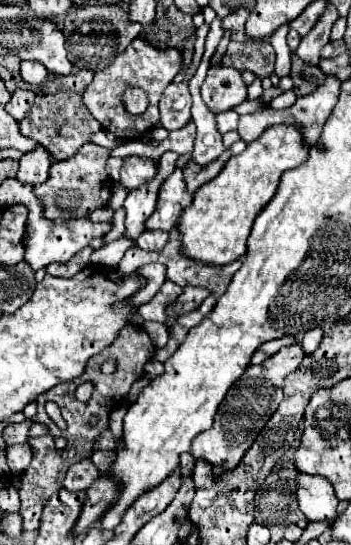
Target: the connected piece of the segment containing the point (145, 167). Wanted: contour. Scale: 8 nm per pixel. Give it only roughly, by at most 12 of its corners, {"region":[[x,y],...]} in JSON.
{"region":[[127,157],[121,185],[133,191],[155,177],[151,159]]}

